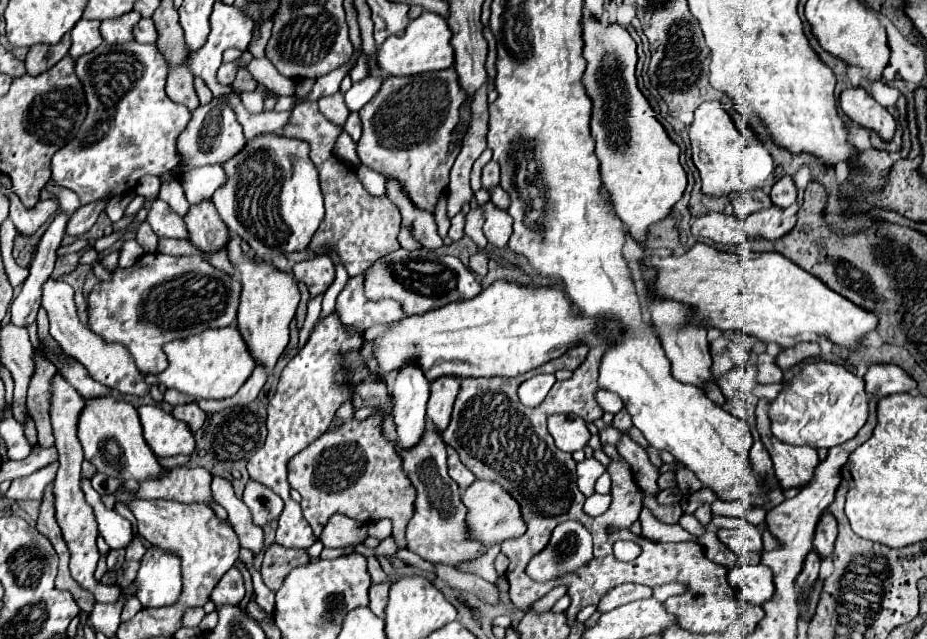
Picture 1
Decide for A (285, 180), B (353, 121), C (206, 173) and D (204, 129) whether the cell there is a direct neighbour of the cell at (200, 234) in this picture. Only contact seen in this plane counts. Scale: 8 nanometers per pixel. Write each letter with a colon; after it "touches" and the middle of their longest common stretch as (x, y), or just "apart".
A: touches (219, 216)
B: apart
C: touches (201, 200)
D: apart

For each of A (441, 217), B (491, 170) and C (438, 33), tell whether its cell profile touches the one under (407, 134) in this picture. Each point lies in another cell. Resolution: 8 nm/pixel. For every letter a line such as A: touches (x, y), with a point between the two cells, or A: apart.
A: touches (437, 197)
B: apart
C: touches (420, 73)

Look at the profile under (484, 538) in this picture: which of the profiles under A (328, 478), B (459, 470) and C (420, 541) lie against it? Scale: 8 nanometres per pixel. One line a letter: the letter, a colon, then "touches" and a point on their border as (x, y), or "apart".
A: apart
B: touches (468, 485)
C: touches (465, 524)

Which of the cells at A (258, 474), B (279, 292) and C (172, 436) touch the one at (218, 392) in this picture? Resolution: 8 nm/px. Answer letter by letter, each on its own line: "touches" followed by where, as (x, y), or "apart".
A: apart
B: touches (246, 345)
C: apart

